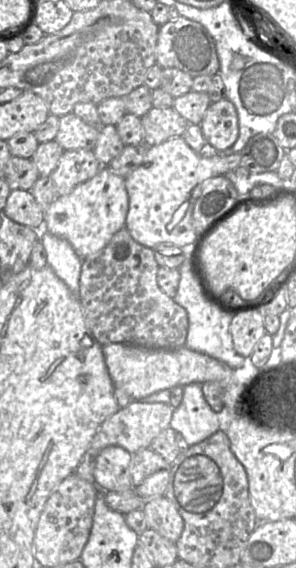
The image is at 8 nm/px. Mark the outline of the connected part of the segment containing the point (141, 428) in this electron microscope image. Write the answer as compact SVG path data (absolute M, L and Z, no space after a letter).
M132 400L125 408L120 408L115 414L106 419L95 434L82 461L75 473L88 482L95 482L94 467L98 454L105 447L120 446L131 454L139 450L150 448L153 440L166 428L170 427L173 407L165 403L146 403Z

